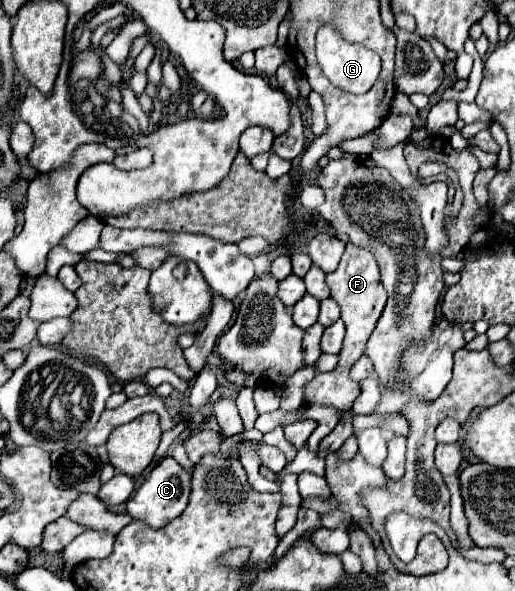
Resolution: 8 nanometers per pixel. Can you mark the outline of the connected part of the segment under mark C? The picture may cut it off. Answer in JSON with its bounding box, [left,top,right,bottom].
[127,456,191,528]

